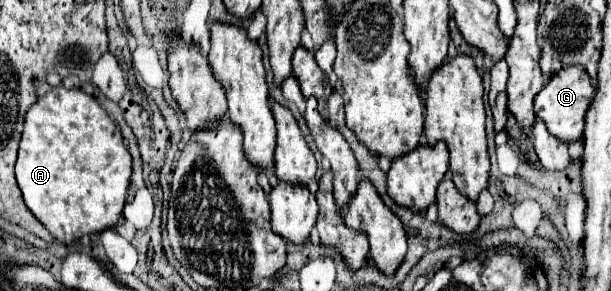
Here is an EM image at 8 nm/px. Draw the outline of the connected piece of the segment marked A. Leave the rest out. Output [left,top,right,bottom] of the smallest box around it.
[16,85,132,243]

